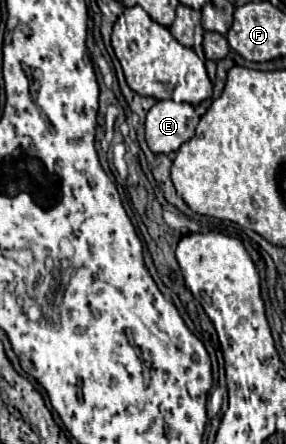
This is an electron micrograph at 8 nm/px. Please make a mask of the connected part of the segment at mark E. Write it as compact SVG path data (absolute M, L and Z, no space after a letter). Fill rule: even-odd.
M158 101L146 115L146 143L154 153L174 153L194 137L200 117L188 103Z

